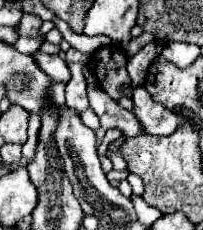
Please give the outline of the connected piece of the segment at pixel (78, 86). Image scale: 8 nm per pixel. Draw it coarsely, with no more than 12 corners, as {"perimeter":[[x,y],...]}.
{"perimeter":[[72,63],[66,85],[68,107],[88,109],[84,63]]}

